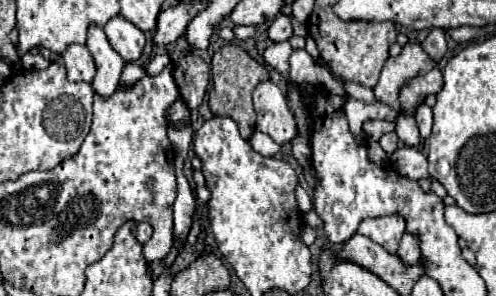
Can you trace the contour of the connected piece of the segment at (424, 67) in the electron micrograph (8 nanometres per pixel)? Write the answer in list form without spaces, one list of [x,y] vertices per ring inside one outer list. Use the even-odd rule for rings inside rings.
[[[419,44],[403,46],[397,58],[389,58],[381,70],[379,82],[375,86],[375,98],[389,104],[391,108],[399,110],[399,90],[403,88],[405,80],[425,74],[433,70],[437,64],[423,52]]]

